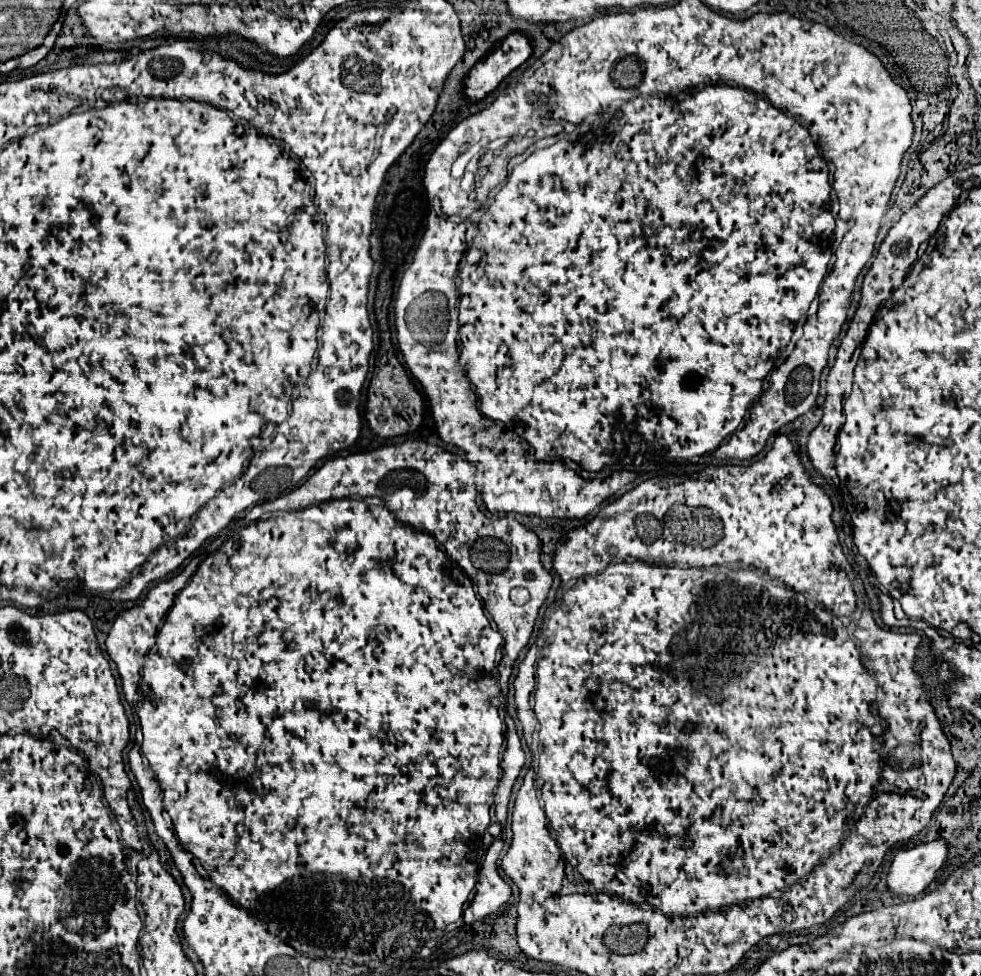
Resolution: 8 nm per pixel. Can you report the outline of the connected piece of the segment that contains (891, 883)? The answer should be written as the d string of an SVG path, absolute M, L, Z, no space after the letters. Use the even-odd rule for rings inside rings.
M944 839L922 843L908 851L898 851L888 873L888 889L896 895L918 895L934 881L946 861L948 841Z

